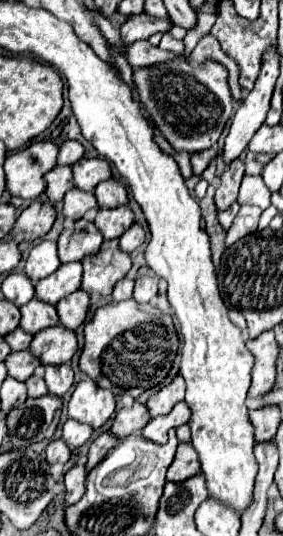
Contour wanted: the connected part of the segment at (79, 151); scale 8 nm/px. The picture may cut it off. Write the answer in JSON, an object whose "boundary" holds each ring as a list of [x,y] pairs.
{"boundary":[[[66,140],[62,146],[60,146],[60,154],[58,154],[58,164],[64,166],[72,166],[76,164],[80,158],[84,156],[84,146],[76,140]]]}

